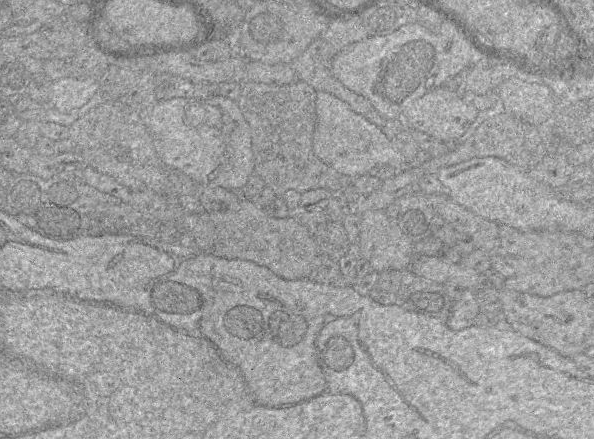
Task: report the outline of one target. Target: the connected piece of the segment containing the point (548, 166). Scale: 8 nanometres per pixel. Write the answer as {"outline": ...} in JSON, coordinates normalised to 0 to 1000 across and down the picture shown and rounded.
{"outline":[[[919,353],[899,383],[889,387],[889,394],[914,419],[933,431],[948,431],[968,383],[949,353]]]}

